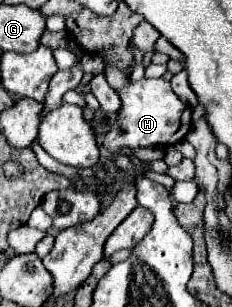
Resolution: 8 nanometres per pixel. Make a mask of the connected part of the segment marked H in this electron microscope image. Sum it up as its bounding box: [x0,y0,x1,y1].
[103,78,191,154]

